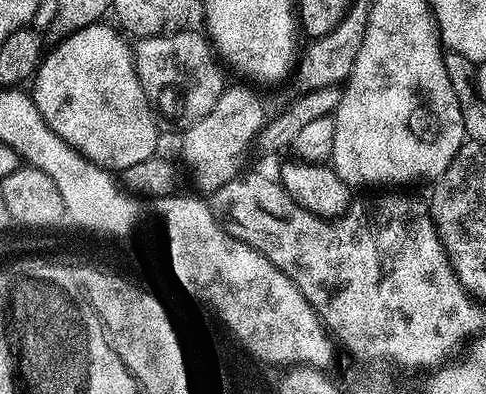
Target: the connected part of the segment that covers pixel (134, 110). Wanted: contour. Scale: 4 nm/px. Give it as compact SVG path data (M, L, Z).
M99 21L74 31L66 39L55 42L51 51L49 48L45 52L38 70L34 72L32 98L46 124L70 146L71 151L97 167L111 173L122 173L129 166L156 155L158 127L154 124L155 112L144 97L144 89L136 77L131 44L126 44L127 40L113 26L105 27L104 24Z

